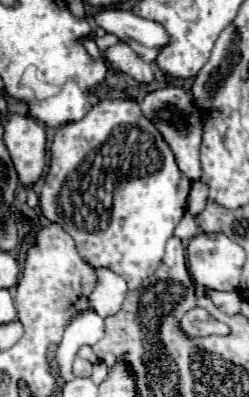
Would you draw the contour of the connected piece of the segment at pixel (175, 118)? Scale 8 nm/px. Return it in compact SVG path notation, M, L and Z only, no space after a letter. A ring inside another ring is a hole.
M165 87L159 91L149 93L141 101L141 111L147 119L153 121L153 125L163 133L167 145L173 149L179 169L185 173L187 179L195 181L201 177L199 167L199 145L201 145L201 113L193 107L189 93L179 87Z

